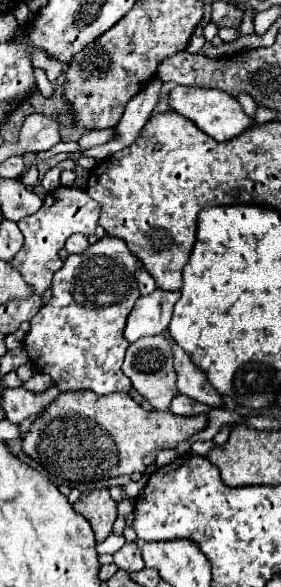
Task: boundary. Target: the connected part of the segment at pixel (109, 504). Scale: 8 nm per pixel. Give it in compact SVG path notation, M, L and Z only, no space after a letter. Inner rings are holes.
M106 487L84 491L74 503L74 509L90 521L98 543L102 543L110 535L112 525L116 521L116 503L112 501L110 491Z

